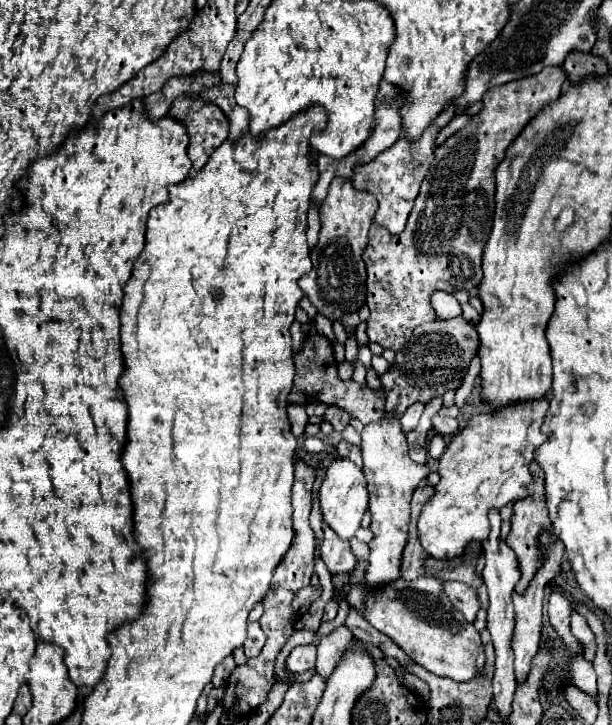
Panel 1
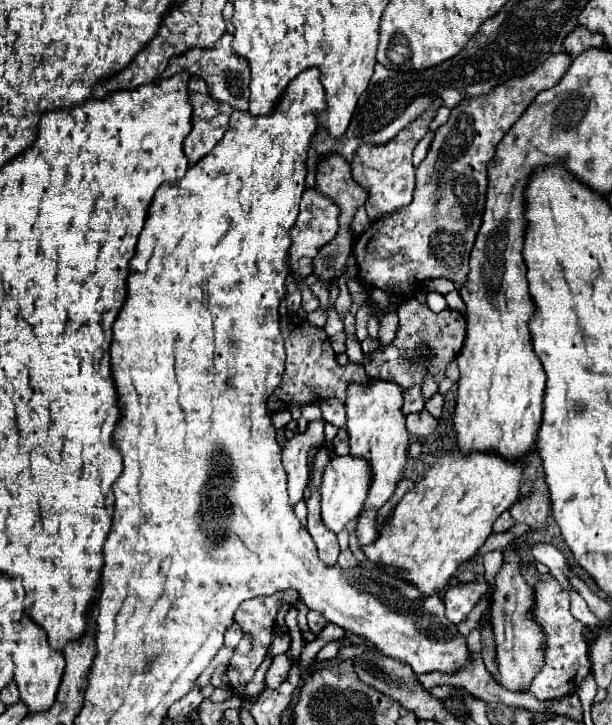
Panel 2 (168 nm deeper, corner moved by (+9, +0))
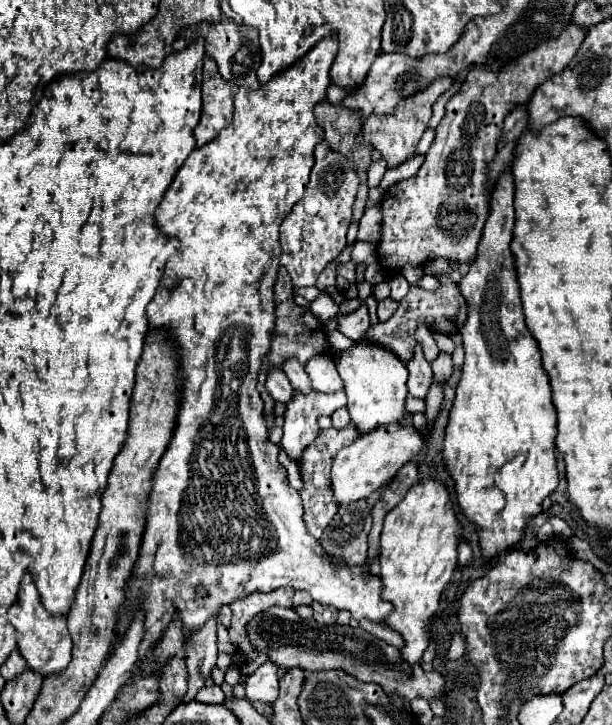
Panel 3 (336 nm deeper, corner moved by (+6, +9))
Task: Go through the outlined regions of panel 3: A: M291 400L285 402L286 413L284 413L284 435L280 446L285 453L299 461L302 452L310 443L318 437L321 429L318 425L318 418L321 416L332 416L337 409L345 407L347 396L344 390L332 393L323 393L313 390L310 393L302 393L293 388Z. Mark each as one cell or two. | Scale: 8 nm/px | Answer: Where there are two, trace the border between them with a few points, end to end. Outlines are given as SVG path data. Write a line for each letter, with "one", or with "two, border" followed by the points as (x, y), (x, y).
A: one

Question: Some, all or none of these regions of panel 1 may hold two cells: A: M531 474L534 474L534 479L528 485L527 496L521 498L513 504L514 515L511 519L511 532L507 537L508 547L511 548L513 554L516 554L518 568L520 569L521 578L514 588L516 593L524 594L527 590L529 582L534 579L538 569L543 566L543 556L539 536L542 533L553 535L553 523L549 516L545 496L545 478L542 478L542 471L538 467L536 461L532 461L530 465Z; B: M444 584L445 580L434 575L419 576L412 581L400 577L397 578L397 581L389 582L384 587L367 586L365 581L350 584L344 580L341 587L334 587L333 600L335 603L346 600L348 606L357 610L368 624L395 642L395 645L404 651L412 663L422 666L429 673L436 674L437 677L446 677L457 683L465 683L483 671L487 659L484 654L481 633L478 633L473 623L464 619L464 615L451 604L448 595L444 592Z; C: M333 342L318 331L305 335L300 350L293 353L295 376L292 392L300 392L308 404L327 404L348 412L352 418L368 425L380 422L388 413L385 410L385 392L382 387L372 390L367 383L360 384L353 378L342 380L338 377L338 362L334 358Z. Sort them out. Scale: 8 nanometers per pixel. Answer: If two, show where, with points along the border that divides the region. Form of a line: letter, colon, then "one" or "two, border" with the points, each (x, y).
A: one
B: one
C: one

